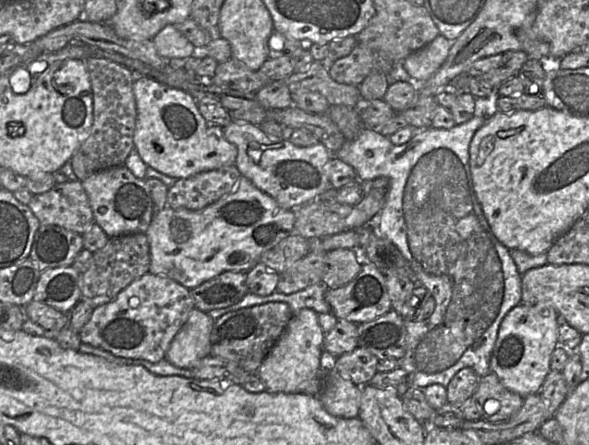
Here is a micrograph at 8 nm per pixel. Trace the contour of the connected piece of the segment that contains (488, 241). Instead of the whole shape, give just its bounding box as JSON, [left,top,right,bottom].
[331,115,521,389]

